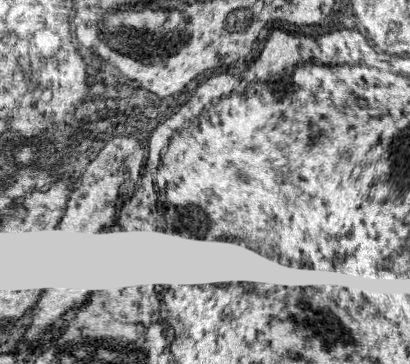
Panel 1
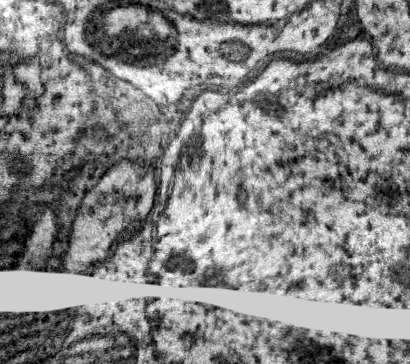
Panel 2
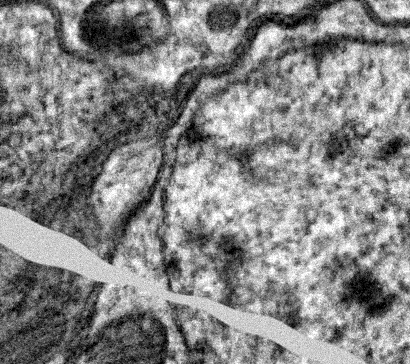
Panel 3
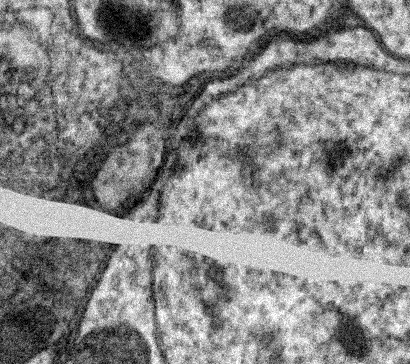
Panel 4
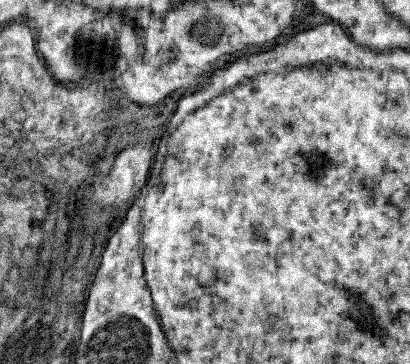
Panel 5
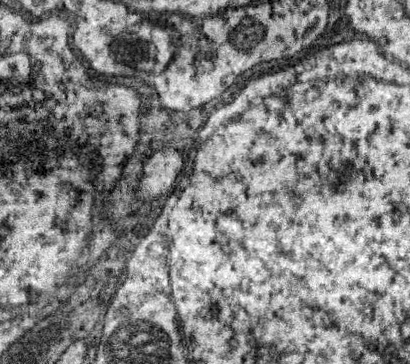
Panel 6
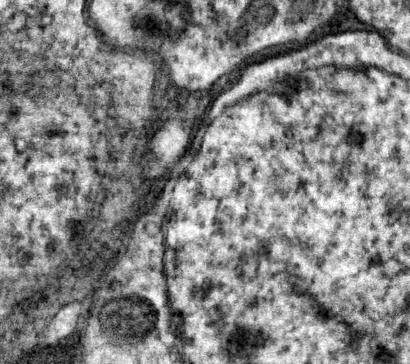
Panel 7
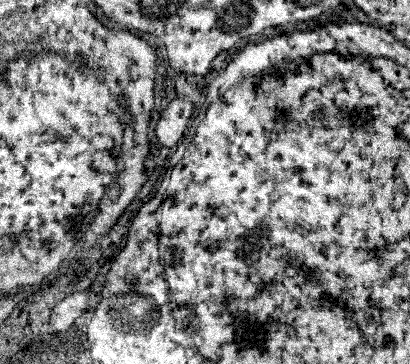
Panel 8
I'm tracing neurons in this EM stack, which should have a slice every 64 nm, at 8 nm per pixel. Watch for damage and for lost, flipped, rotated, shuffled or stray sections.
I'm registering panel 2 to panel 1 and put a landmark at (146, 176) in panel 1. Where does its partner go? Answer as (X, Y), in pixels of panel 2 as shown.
(148, 225)

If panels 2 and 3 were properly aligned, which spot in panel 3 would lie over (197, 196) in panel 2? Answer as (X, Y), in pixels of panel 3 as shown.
(201, 168)

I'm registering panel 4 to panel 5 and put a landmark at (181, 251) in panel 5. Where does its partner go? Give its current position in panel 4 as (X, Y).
(190, 262)

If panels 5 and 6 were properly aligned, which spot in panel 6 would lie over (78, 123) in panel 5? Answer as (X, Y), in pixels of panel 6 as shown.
(107, 119)

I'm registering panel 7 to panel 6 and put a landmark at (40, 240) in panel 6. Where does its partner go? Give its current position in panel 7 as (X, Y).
(38, 201)

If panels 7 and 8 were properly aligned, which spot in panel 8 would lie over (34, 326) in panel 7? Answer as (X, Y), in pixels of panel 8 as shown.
(28, 320)

